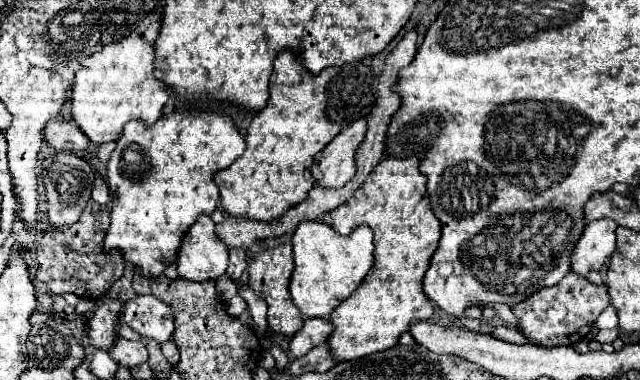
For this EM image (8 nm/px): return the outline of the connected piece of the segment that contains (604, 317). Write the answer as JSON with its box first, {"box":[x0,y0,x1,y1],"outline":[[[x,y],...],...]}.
{"box":[595,304,618,330],"outline":[[[609,304],[604,312],[602,312],[601,315],[597,318],[595,326],[600,330],[613,329],[618,326],[617,312],[612,304]]]}

